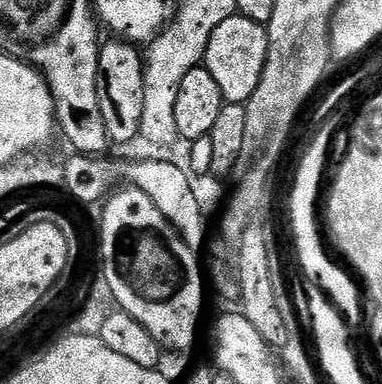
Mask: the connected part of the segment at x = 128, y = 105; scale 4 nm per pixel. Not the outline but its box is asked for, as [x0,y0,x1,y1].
[97,37,145,144]

